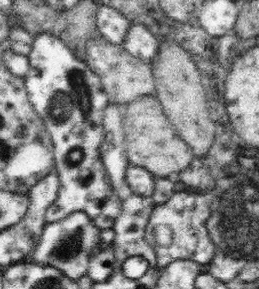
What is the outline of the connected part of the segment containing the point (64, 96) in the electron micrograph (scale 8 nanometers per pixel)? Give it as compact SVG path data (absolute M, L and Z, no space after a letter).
M48 32L33 39L29 71L23 76L32 108L41 118L53 145L55 168L60 177L56 202L45 210L47 223L58 222L72 211L84 211L97 227L111 229L121 203L111 196L110 181L101 160L100 147L106 138L104 111L110 104L101 78L86 61L80 61L63 39Z

